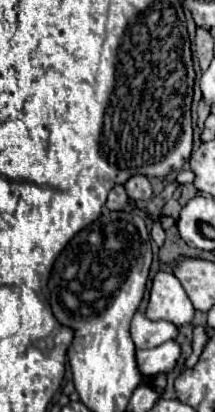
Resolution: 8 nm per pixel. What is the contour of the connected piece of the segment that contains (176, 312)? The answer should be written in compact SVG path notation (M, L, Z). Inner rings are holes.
M159 271L150 289L147 313L149 319L165 319L175 327L185 327L193 321L195 309L181 283L167 271Z

